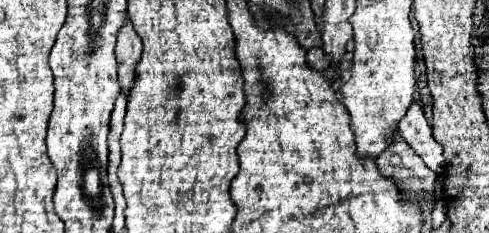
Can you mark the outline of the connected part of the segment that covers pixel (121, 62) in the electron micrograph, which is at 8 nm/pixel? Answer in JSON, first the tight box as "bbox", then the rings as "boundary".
{"bbox":[116,22,142,94],"boundary":[[[130,22],[120,30],[118,44],[116,44],[116,60],[118,60],[118,82],[122,94],[128,94],[136,76],[136,62],[140,62],[142,54],[142,40],[132,28]]]}

